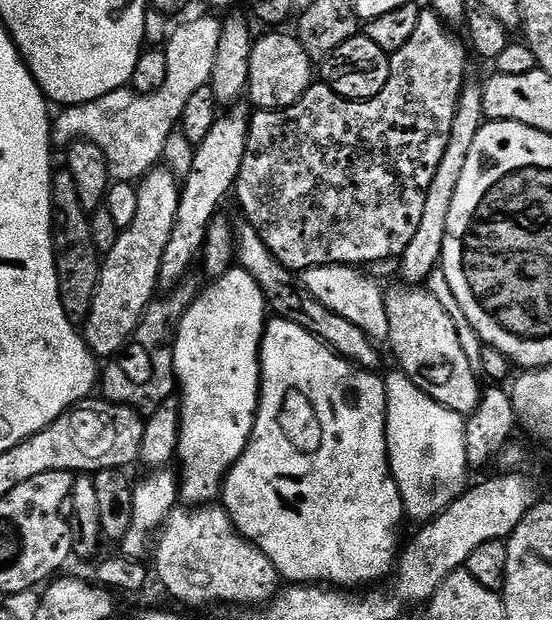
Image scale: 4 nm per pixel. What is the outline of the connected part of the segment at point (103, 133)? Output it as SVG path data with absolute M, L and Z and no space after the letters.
M200 16L197 20L188 20L180 24L172 32L172 41L166 44L168 53L168 73L166 82L156 92L145 96L132 91L125 86L106 94L102 98L94 98L94 102L73 104L65 107L60 117L54 120L54 140L57 145L67 146L74 140L89 140L94 142L106 154L108 174L116 182L136 182L146 173L152 171L164 160L166 138L170 138L172 131L179 125L182 110L186 110L186 101L194 94L194 90L209 87L214 70L214 54L218 54L218 38L220 37L219 19L212 16Z

